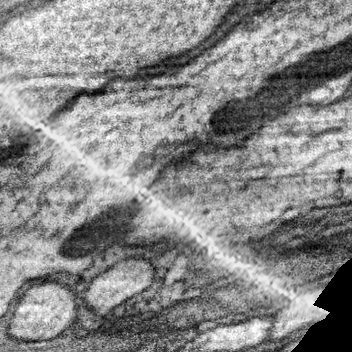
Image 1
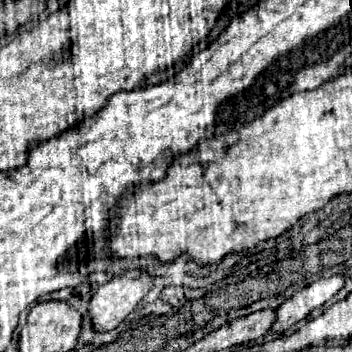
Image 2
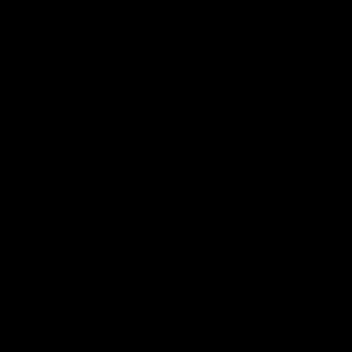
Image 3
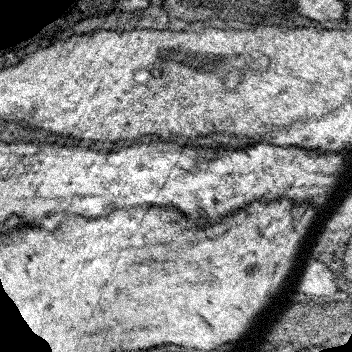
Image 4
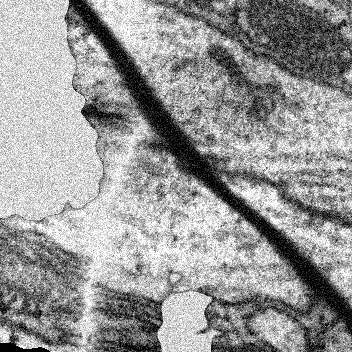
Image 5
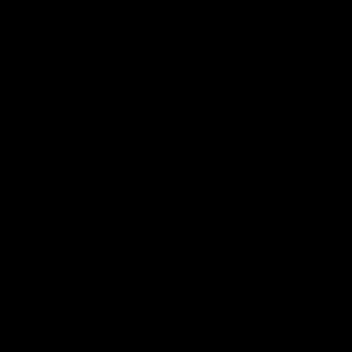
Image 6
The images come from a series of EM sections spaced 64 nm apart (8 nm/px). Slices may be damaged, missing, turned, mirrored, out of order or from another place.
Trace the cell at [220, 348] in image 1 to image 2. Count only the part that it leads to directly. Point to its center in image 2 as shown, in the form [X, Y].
[242, 330]

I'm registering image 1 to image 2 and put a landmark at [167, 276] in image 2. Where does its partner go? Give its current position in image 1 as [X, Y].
[159, 279]

